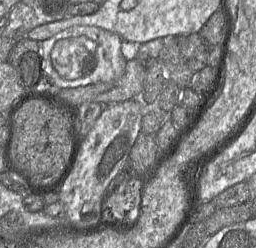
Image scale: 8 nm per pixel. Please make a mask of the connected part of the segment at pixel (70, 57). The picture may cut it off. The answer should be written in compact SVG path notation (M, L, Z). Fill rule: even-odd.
M71 37L58 40L51 52L52 65L64 79L81 78L96 64L97 44L85 37Z

